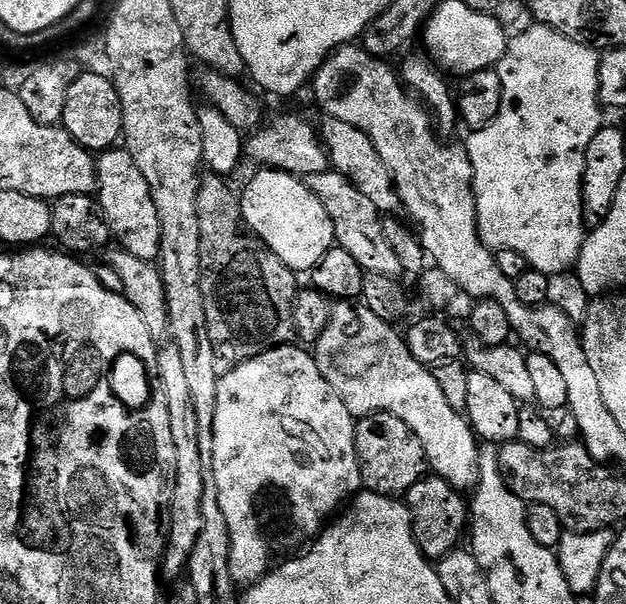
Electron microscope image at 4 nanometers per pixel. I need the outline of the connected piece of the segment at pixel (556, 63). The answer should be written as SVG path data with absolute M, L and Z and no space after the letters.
M530 24L523 34L518 34L515 38L513 35L509 39L506 55L502 57L502 61L496 67L502 81L502 107L496 120L492 120L483 130L473 131L469 135L470 144L466 146L467 153L470 155L470 163L474 169L474 199L478 204L478 231L483 244L495 252L499 250L520 252L520 256L524 256L524 260L528 260L532 270L539 270L551 276L562 274L565 270L573 271L577 267L582 246L586 243L588 227L582 219L582 177L586 167L588 144L592 144L592 136L596 136L596 132L604 125L604 119L602 119L604 107L598 96L598 73L601 64L602 59L595 47L576 44L572 40L568 40L568 36L560 36L560 32L547 26Z

